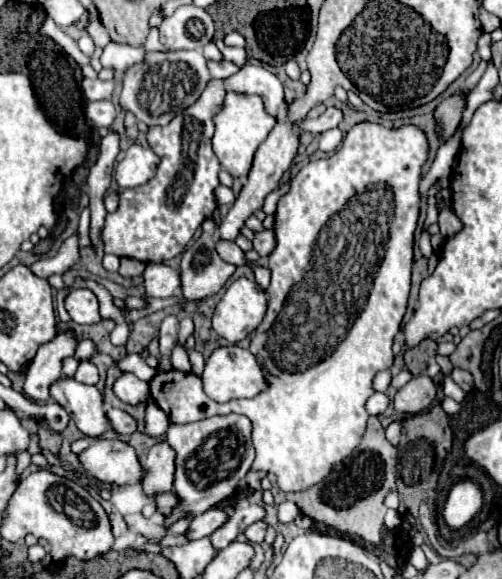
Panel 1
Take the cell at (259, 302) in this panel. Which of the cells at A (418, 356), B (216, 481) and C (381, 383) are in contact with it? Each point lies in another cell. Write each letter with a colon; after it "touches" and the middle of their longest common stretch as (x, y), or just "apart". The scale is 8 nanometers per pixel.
A: apart
B: apart
C: apart

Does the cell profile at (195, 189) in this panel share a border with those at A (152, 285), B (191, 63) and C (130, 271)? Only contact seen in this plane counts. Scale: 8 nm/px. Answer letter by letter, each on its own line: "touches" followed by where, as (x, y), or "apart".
A: touches (154, 262)
B: touches (184, 109)
C: touches (134, 258)

